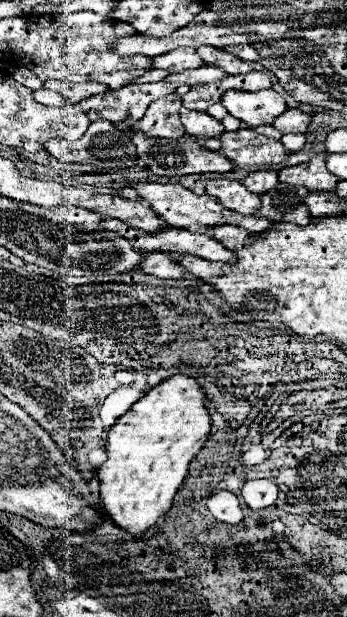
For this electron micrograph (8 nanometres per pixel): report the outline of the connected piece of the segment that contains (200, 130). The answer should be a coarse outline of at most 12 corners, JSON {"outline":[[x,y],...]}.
{"outline":[[181,108],[191,136],[217,138],[223,124],[207,112]]}

